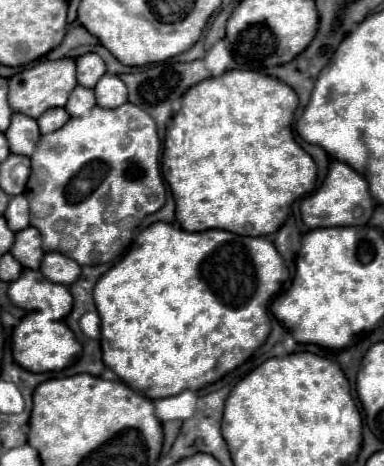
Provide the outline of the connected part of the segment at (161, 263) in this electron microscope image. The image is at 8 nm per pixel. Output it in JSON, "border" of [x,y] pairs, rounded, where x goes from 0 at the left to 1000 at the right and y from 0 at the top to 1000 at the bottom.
{"border":[[[398,479],[346,521],[346,534],[253,603],[242,624],[263,680],[268,775],[336,830],[378,839],[388,856],[482,835],[516,839],[638,779],[690,736],[706,706],[701,646],[755,599],[737,552],[701,513],[628,509],[581,491],[492,498],[445,479]]]}

